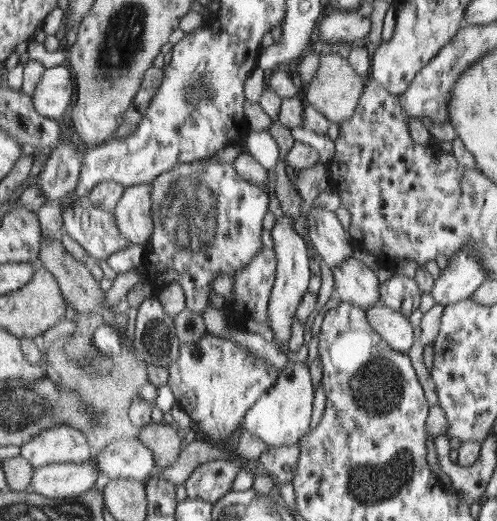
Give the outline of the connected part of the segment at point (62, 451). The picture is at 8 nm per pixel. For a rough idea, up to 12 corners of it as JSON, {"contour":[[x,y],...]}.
{"contour":[[67,425],[22,444],[34,469],[85,463],[91,449],[81,430]]}

